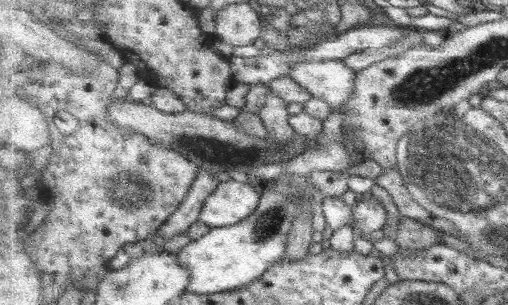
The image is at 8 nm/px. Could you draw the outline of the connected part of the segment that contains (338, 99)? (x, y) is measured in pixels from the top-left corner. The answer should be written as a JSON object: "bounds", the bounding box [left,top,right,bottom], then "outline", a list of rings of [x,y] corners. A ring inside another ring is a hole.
{"bounds":[290,60,359,107],"outline":[[[306,60],[298,61],[290,76],[329,106],[342,107],[356,93],[359,71],[343,60]]]}

